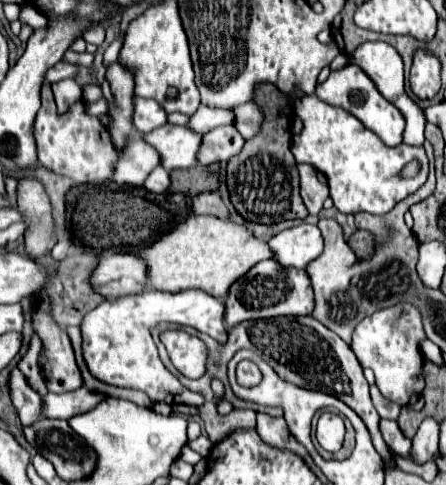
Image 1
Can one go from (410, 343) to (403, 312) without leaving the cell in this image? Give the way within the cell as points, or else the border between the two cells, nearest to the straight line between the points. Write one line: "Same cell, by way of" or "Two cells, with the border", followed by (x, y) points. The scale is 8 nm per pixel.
Same cell, by way of (409, 328)

